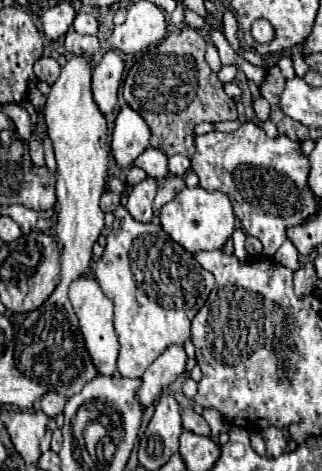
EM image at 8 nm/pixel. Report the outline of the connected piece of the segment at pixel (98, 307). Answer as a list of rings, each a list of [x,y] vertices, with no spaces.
[[[89,276],[79,278],[77,282],[73,282],[69,286],[69,300],[71,300],[71,304],[77,312],[77,318],[81,322],[81,332],[83,332],[83,338],[85,338],[85,346],[87,346],[99,374],[105,374],[105,376],[117,374],[119,342],[117,342],[115,328],[113,328],[113,302],[103,294],[99,284]]]

